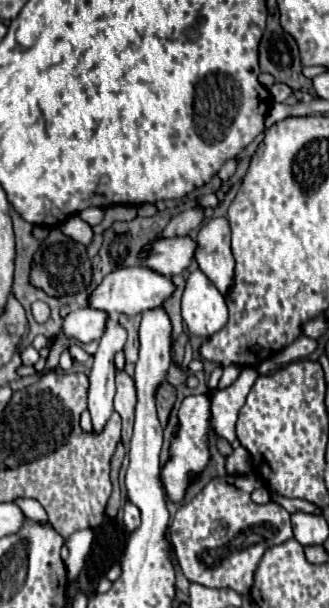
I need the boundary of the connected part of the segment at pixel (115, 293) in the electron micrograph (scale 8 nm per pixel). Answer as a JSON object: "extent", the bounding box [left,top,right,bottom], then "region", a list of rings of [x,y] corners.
{"extent":[88,266,174,314],"region":[[[132,266],[132,268],[116,268],[108,272],[96,290],[88,298],[88,306],[96,310],[104,310],[108,314],[140,314],[150,308],[158,308],[166,302],[166,298],[174,292],[174,284],[168,276],[158,276],[150,272],[146,266]]]}

